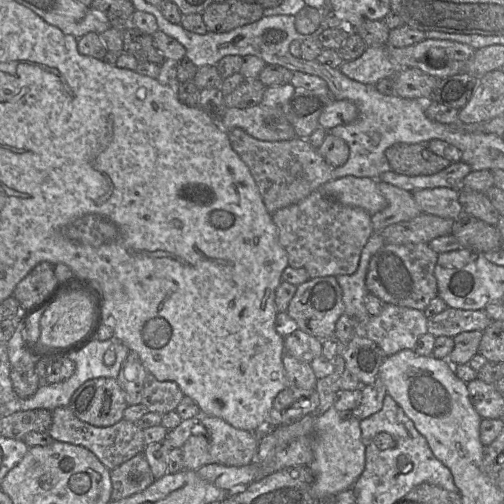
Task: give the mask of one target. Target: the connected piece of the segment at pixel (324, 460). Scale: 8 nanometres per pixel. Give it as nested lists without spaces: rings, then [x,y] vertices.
[[[334,406],[314,420],[313,460],[308,467],[314,476],[311,494],[318,500],[351,488],[362,474],[366,462],[366,442],[359,423],[360,420],[351,413],[341,413]]]

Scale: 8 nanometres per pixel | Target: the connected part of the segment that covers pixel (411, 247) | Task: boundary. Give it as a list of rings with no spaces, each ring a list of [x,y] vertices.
[[[427,243],[385,244],[370,259],[365,285],[384,304],[424,311],[438,296],[434,270],[438,254]]]

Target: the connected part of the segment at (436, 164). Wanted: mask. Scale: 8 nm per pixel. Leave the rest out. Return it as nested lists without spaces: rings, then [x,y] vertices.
[[[396,143],[385,150],[392,172],[407,176],[432,175],[452,162],[433,153],[427,143]]]

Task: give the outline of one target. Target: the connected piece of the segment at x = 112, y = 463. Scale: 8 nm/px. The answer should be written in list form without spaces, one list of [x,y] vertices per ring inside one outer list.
[[[69,406],[55,408],[51,414],[52,424],[48,434],[55,441],[85,447],[110,471],[142,453],[145,448],[142,430],[136,423],[125,419],[109,427],[95,427],[78,419]]]

